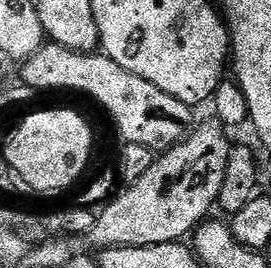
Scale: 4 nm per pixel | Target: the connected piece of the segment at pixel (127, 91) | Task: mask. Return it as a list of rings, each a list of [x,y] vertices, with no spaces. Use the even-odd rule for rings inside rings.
[[[47,42],[40,50],[32,53],[21,68],[21,83],[39,93],[50,92],[53,88],[67,88],[70,92],[83,92],[84,95],[91,96],[114,119],[125,143],[148,146],[155,154],[175,148],[190,135],[196,124],[195,109],[191,105],[176,102],[172,94],[164,94],[164,90],[124,70],[124,66],[112,62],[105,54],[69,52],[64,46]]]

